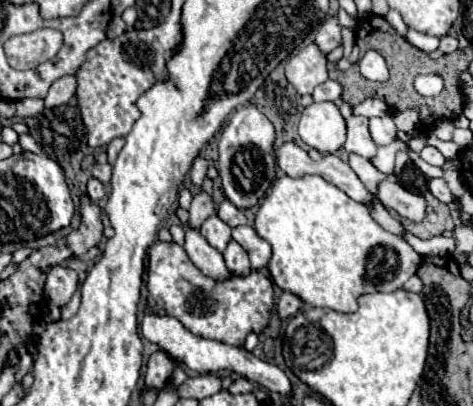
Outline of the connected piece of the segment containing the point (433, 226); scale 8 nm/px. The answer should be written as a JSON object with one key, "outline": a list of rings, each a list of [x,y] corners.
{"outline":[[[426,194],[426,200],[428,200],[428,216],[426,216],[426,220],[420,222],[420,224],[414,224],[414,222],[408,222],[406,218],[402,218],[400,222],[404,224],[404,228],[408,232],[412,232],[414,236],[418,236],[418,238],[432,238],[434,232],[452,230],[454,222],[452,222],[448,206],[438,202],[432,194]]]}

